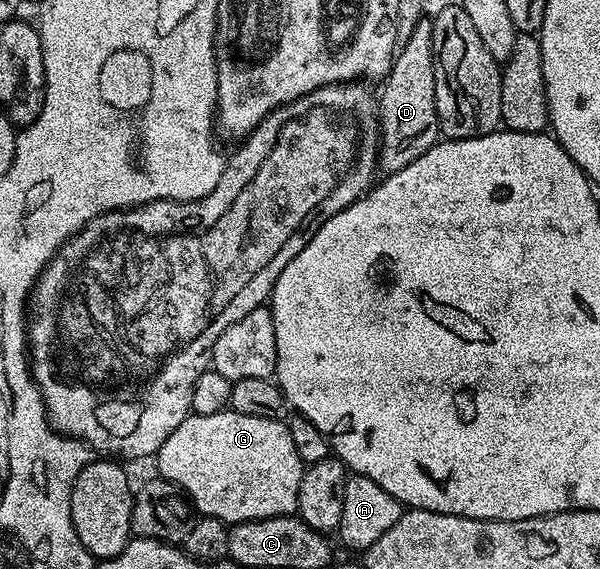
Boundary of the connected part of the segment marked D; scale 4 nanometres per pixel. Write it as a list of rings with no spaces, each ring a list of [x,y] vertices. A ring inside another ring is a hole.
[[[425,19],[414,27],[410,39],[399,46],[392,58],[392,69],[383,78],[384,90],[378,93],[380,115],[380,144],[382,152],[378,162],[385,174],[397,173],[402,167],[414,163],[441,136],[440,120],[436,110],[436,56],[434,55],[434,31],[431,20]]]

